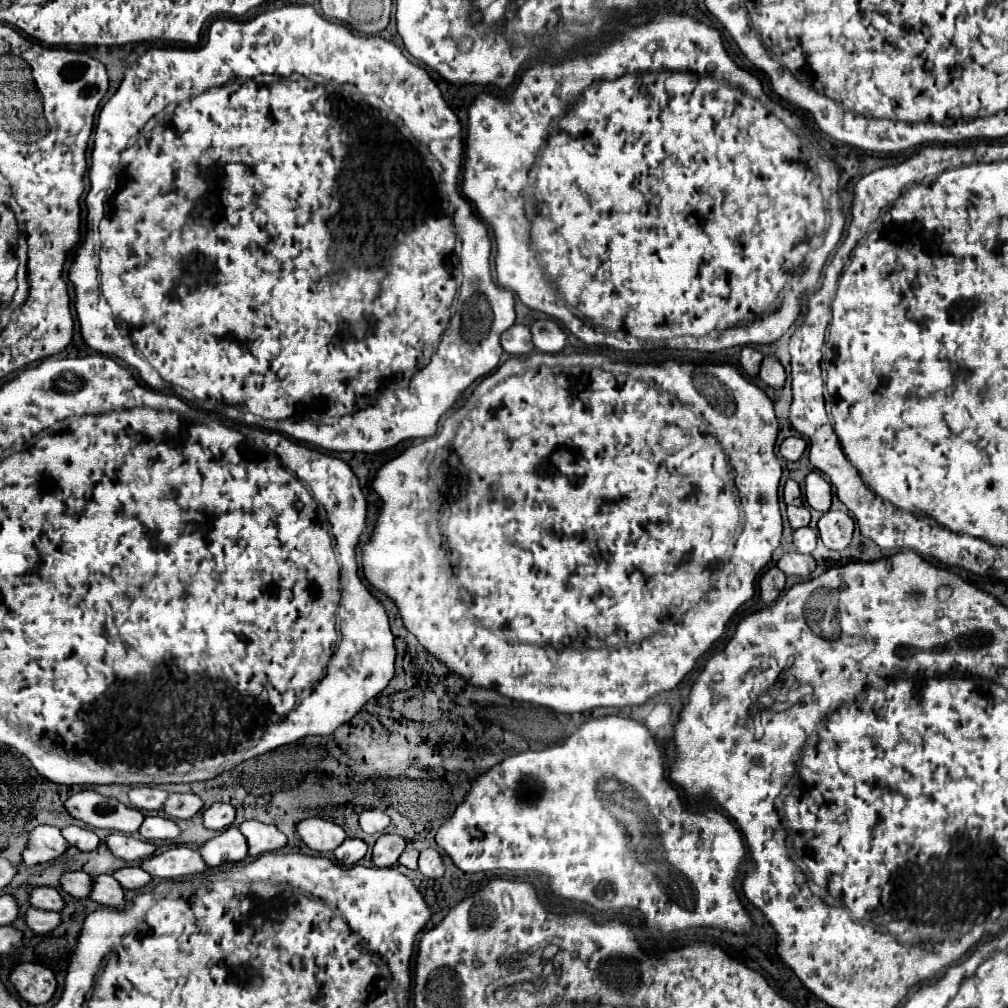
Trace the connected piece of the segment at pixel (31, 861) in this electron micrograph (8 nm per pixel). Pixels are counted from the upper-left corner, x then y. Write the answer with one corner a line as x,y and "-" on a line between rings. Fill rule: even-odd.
39,826
31,832
27,848
23,852
23,864
25,866
37,866
51,862
65,854
67,840
61,836
61,830
55,826

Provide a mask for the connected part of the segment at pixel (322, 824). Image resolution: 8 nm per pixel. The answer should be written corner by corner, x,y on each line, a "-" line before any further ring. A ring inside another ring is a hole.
307,818
297,824
297,834
315,852
333,852
347,838
343,828
321,818

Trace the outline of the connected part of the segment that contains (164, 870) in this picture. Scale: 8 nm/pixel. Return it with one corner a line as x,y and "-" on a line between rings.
179,846
179,848
171,848
163,854
155,854
155,856
147,858
141,868
155,878
169,880
169,878
201,874
207,870
207,864
199,856
197,850
187,848
187,846

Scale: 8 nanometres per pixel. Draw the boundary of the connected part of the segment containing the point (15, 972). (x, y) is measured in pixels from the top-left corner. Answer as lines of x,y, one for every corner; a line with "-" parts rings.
39,962
17,964
11,970
9,980
15,986
17,994
29,1004
47,1004
57,990
57,980
53,970

